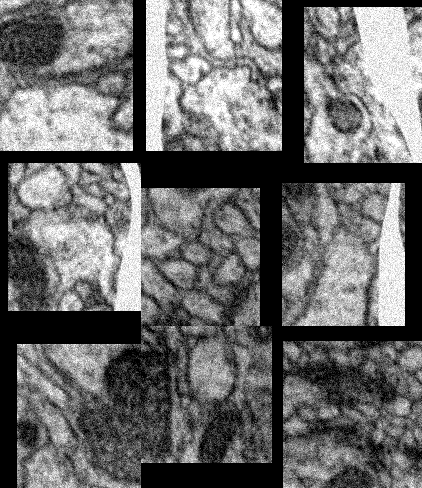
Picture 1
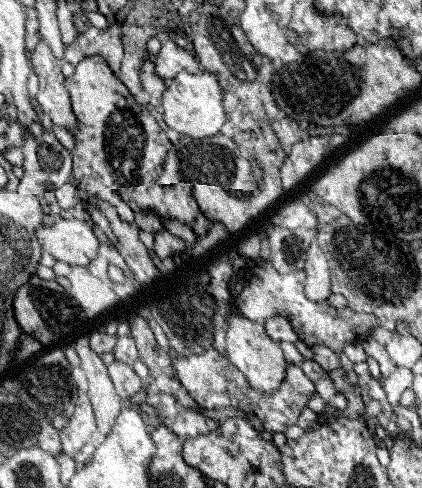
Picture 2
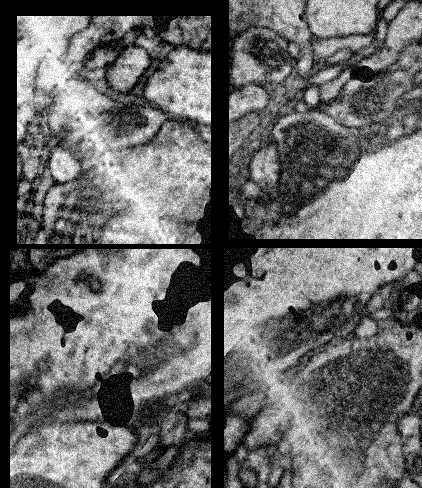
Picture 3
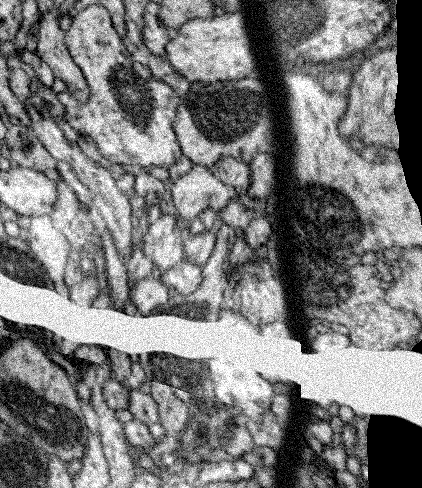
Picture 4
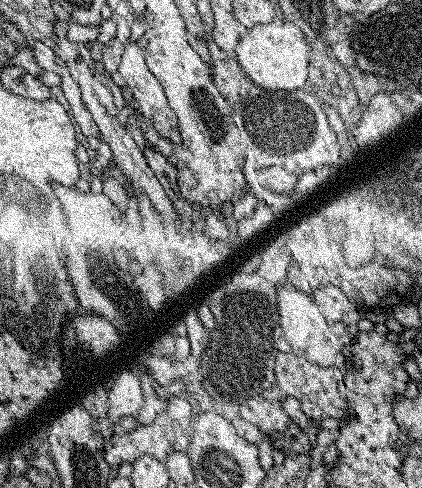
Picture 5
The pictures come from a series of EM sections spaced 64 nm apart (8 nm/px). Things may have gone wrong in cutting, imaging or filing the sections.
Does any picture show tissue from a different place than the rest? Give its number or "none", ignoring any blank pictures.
3

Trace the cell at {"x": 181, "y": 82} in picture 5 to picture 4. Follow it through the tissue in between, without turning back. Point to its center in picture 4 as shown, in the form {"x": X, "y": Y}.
{"x": 129, "y": 118}

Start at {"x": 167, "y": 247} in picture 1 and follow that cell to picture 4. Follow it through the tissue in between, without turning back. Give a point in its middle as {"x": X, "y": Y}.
{"x": 192, "y": 195}

